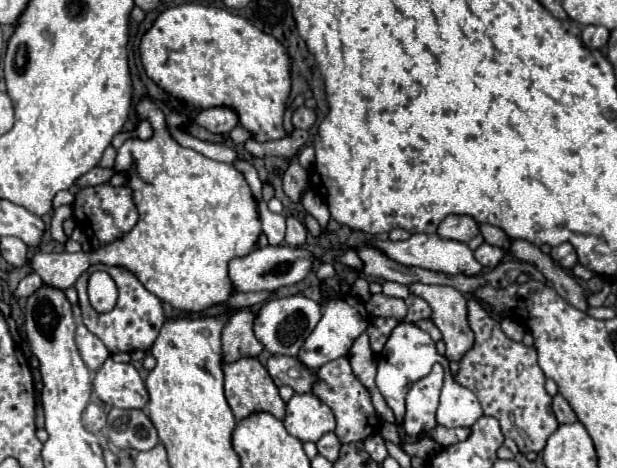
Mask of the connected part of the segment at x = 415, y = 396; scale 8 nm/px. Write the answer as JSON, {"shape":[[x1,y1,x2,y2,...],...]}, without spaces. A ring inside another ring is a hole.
{"shape":[[436,363,430,375,412,383,406,397,406,417,404,417,404,431,410,437,420,439,438,425,436,407,442,389,442,379,444,379,444,369,440,363]]}

